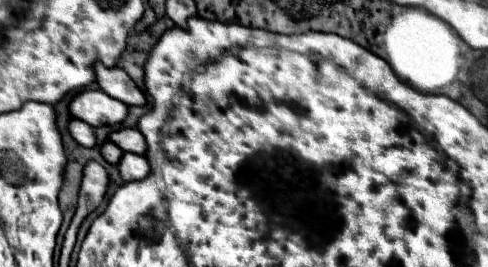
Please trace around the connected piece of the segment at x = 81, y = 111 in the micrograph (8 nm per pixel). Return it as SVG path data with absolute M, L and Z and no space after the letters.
M84 90L76 94L68 110L72 118L78 118L90 126L114 126L128 114L126 104L102 94L100 90Z

